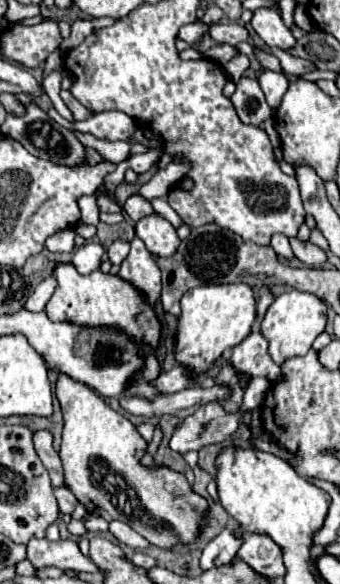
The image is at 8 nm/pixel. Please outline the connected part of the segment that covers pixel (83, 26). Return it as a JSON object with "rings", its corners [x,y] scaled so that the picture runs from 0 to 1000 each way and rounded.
{"rings":[[[291,31],[291,34],[226,34],[209,41],[209,62],[197,68],[179,72],[179,86],[197,89],[203,82],[232,79],[274,51],[285,48],[309,48],[309,45],[332,45],[338,34],[332,31]]]}

